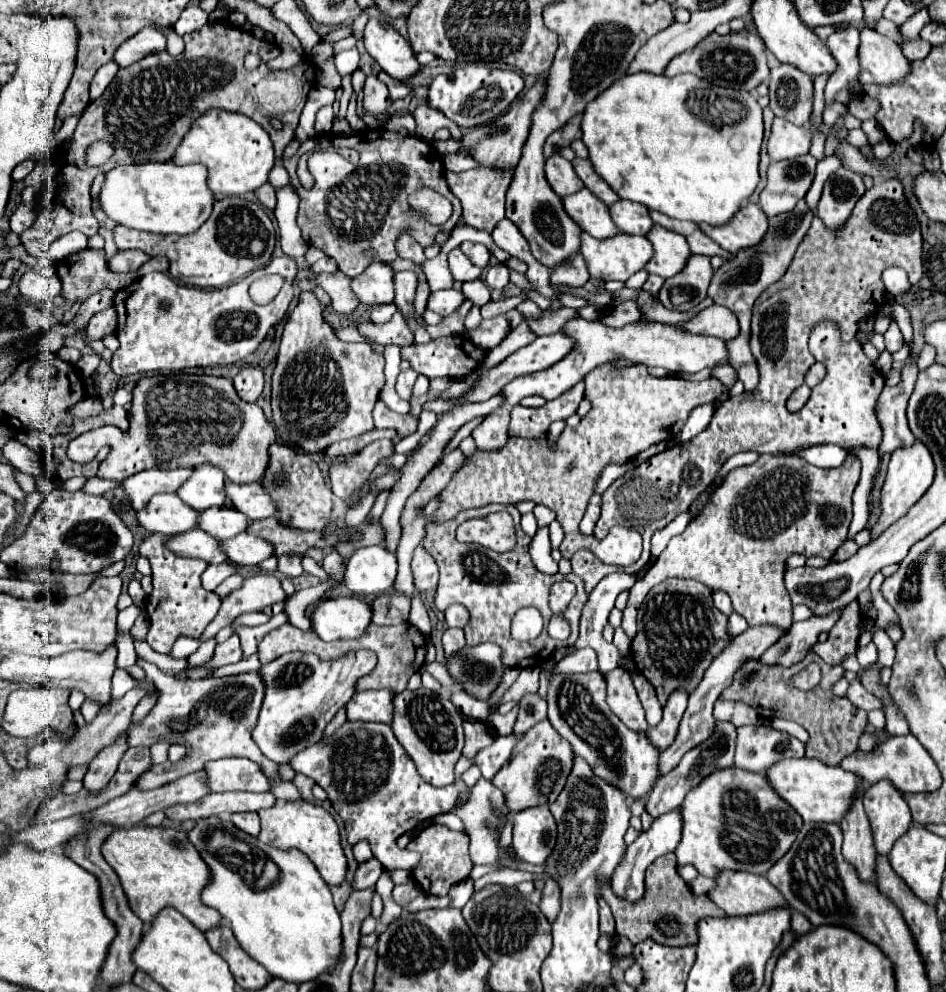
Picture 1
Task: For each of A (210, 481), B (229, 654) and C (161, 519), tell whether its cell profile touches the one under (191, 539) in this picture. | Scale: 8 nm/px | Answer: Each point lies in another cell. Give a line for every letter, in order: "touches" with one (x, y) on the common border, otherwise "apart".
A: apart
B: apart
C: touches (185, 532)

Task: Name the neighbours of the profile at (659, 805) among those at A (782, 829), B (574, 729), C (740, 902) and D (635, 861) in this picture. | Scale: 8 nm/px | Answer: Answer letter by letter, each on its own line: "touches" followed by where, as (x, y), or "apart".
A: touches (703, 780)
B: touches (653, 786)
C: apart
D: touches (667, 812)

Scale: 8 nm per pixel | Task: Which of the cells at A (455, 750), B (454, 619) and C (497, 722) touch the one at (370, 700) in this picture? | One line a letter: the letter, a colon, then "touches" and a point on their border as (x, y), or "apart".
A: touches (394, 708)
B: apart
C: apart

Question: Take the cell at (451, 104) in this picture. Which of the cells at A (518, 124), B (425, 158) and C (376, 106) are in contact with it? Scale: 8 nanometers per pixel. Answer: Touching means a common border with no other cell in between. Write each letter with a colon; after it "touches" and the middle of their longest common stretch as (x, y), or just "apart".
A: touches (493, 119)
B: apart
C: apart

